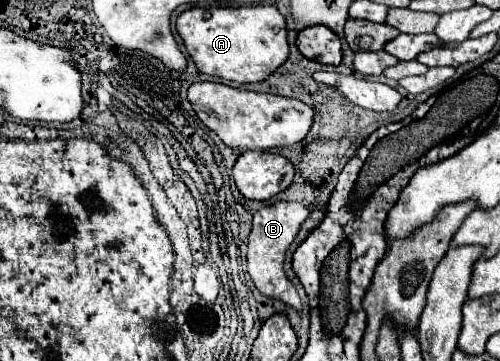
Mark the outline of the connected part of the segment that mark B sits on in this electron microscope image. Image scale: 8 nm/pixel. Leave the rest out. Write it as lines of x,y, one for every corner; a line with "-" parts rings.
275,202
271,206
261,208
259,212
255,212
253,216
253,228
251,234
247,238
247,262
249,262
249,276
255,282
257,290
263,296
269,298
277,298
293,308
301,308
301,298
295,290
295,286
291,284
291,280
285,276
283,270
283,260
285,260
285,252
291,246
291,242
295,240
301,224
309,218
311,210
299,202

